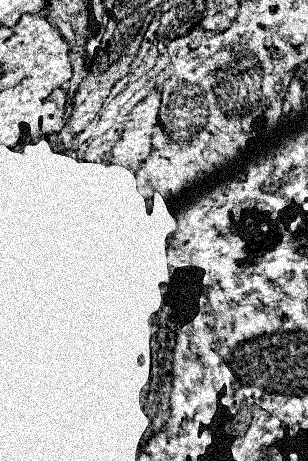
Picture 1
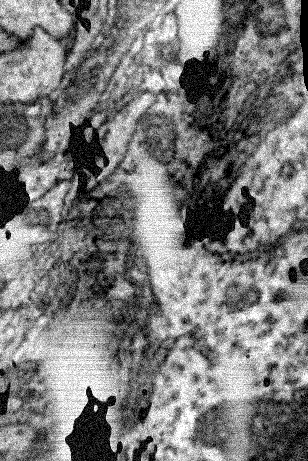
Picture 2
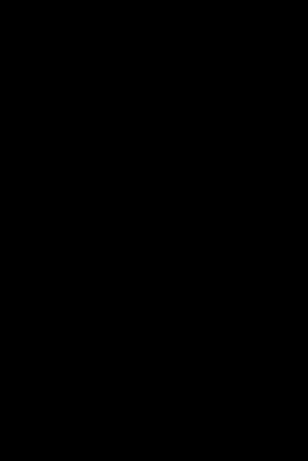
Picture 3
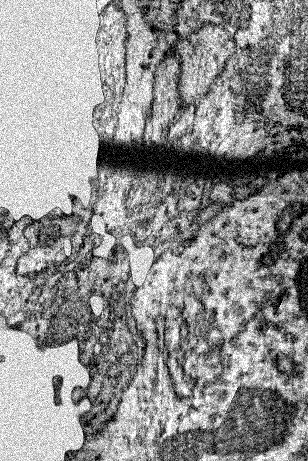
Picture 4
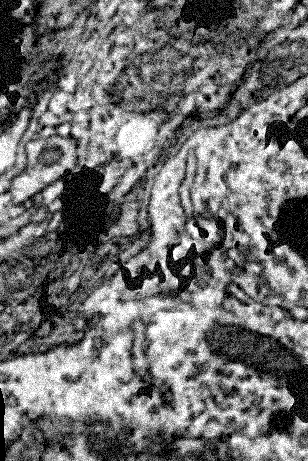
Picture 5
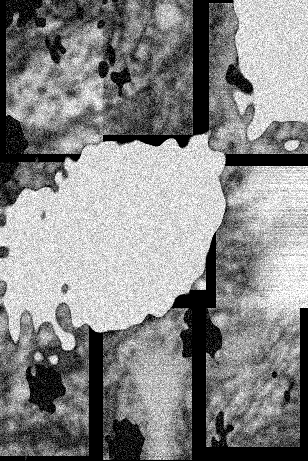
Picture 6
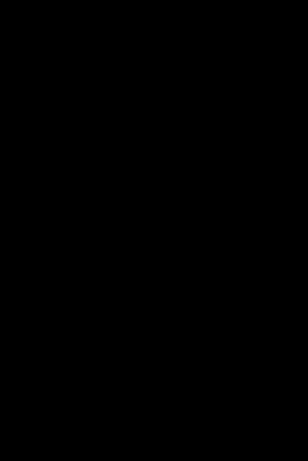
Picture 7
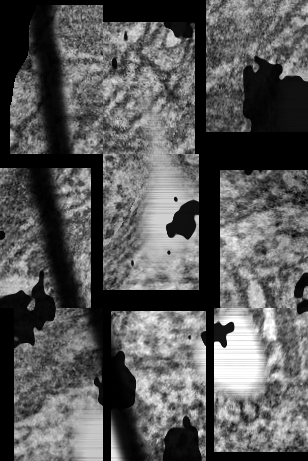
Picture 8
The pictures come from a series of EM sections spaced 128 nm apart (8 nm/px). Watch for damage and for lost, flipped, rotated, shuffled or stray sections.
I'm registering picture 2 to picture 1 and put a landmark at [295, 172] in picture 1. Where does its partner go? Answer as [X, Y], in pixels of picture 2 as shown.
[279, 239]

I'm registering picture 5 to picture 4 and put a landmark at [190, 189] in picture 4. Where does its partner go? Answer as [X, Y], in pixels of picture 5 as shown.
[214, 97]

